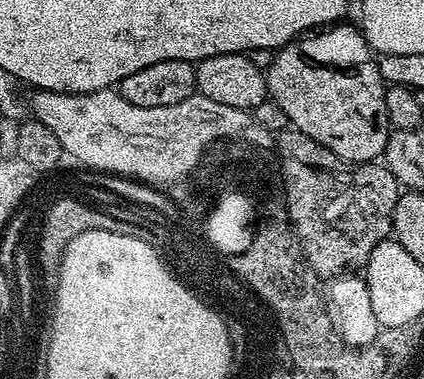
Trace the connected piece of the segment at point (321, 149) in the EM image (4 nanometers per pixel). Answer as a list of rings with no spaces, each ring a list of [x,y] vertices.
[[[293,127],[276,138],[280,156],[285,158],[294,220],[314,265],[322,273],[341,273],[348,266],[365,266],[372,251],[391,236],[394,227],[400,186],[392,171],[382,163],[341,161],[328,147]]]

